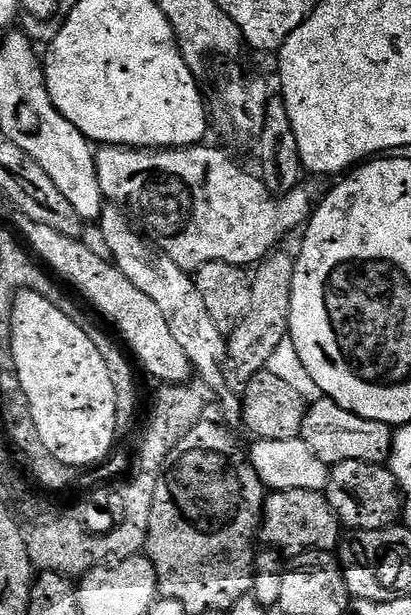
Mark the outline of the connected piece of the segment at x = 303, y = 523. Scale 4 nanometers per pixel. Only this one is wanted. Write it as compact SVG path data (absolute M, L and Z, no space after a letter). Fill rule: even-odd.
M311 490L270 491L259 517L259 540L273 550L333 550L343 539L343 525L337 511L320 492Z

